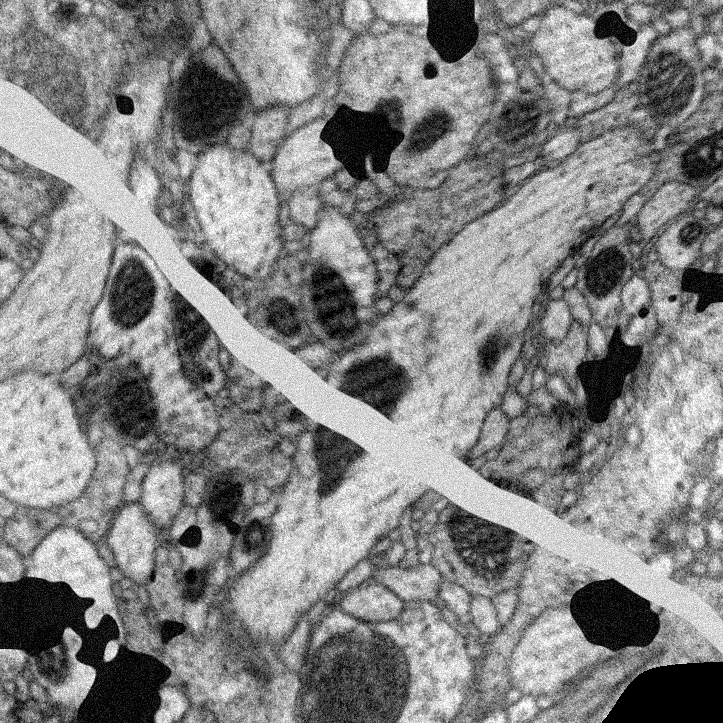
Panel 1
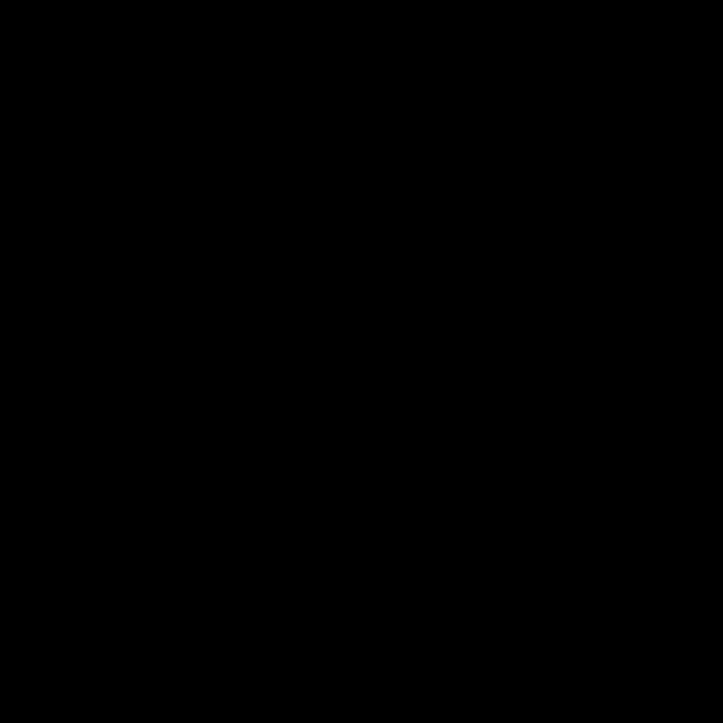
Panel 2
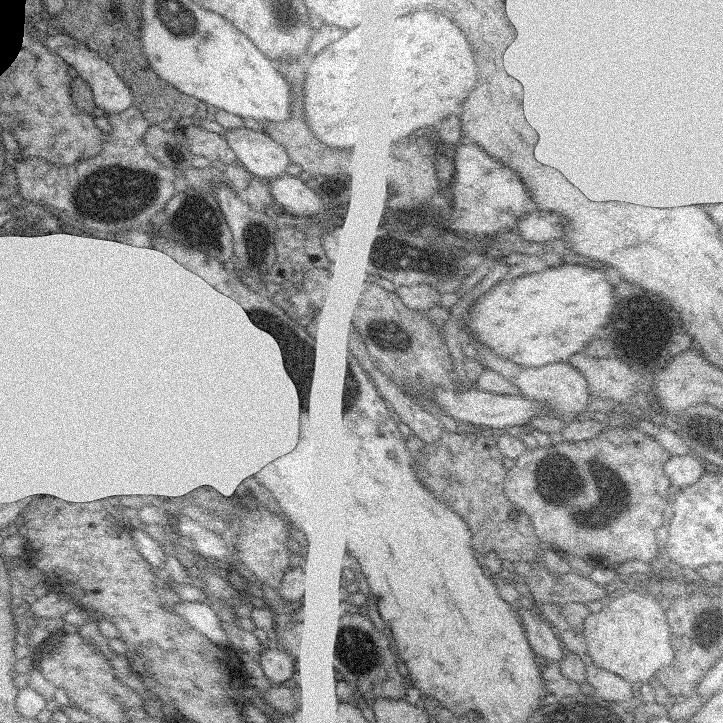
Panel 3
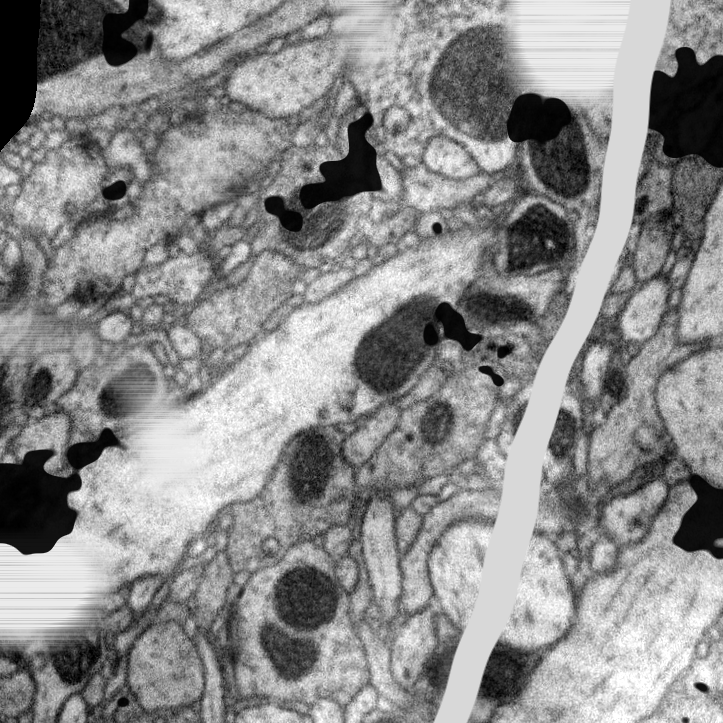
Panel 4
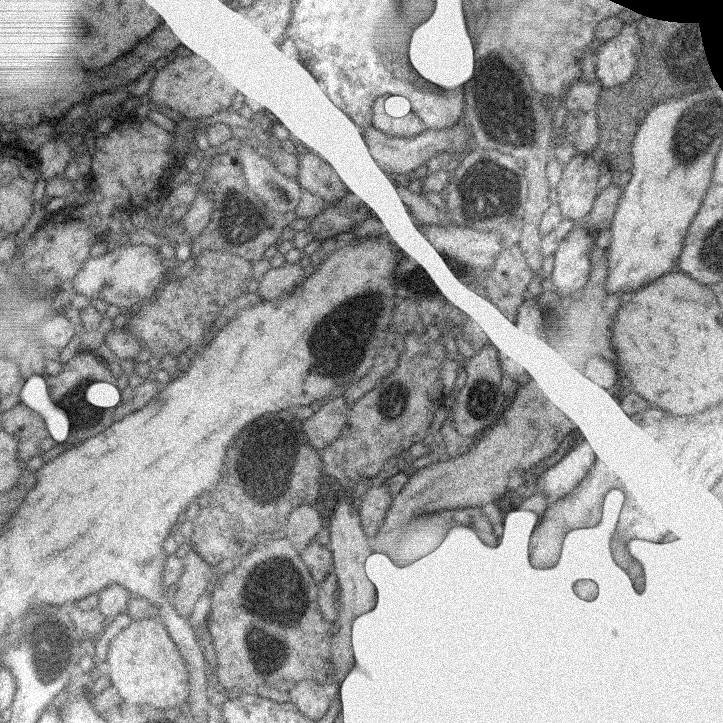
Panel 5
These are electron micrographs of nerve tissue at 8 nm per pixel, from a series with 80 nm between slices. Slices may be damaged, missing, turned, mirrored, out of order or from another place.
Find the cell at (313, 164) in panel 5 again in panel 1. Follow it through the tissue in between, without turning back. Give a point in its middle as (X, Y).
(457, 599)

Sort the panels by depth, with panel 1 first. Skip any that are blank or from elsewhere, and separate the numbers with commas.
1, 3, 4, 5

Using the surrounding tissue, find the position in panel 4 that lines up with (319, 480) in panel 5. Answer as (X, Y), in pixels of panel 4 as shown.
(353, 493)

